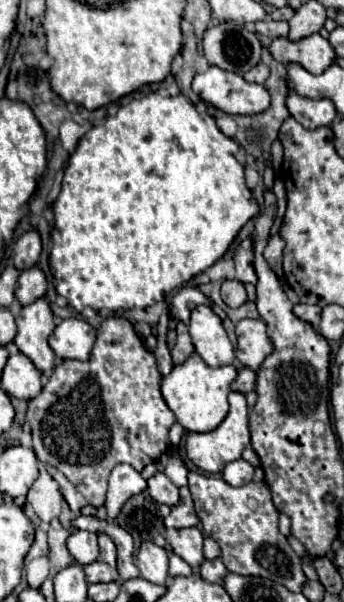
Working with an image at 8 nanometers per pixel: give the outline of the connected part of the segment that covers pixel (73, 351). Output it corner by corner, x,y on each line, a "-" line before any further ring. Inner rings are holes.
68,318
56,326
48,344
62,360
66,358
90,360
94,340
96,340
96,332
86,320

